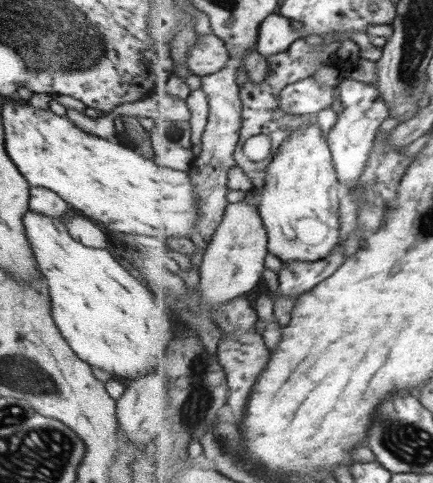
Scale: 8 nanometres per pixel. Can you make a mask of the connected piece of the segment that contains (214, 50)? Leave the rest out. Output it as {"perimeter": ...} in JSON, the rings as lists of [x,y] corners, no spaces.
{"perimeter":[[[214,33],[199,36],[187,57],[187,66],[191,73],[198,76],[218,73],[230,62],[234,60],[228,45]]]}

